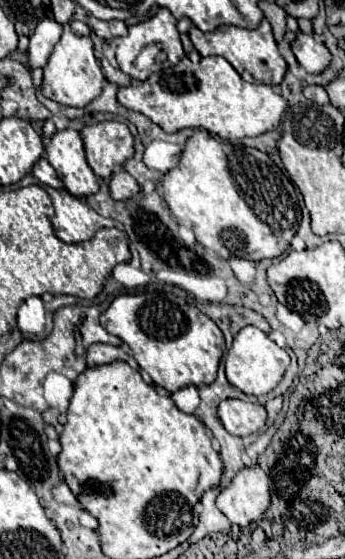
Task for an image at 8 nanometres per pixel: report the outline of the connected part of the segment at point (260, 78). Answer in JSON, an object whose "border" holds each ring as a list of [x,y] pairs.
{"border":[[[267,19],[261,21],[261,25],[253,31],[249,29],[241,29],[241,27],[233,27],[233,25],[221,25],[217,31],[213,33],[203,33],[197,27],[189,29],[189,37],[195,45],[195,49],[199,51],[201,57],[209,57],[209,55],[221,55],[225,57],[245,81],[251,83],[267,83],[267,85],[279,85],[283,81],[283,75],[287,71],[287,63],[281,57],[277,43],[273,39],[271,33],[271,25]]]}

